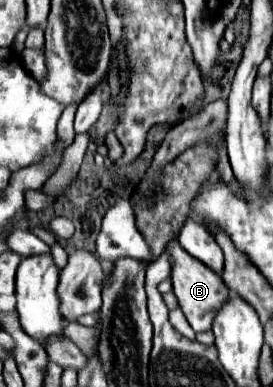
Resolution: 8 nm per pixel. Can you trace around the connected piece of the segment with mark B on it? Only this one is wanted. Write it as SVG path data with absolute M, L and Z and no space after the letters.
M172 239L166 249L168 249L168 255L172 259L172 275L170 277L172 277L174 295L178 299L180 309L184 311L184 315L194 331L208 331L216 309L222 303L226 303L226 299L228 299L228 287L212 269L208 269L202 261L196 261L192 255L188 255L180 247L180 243L176 243L176 239Z

